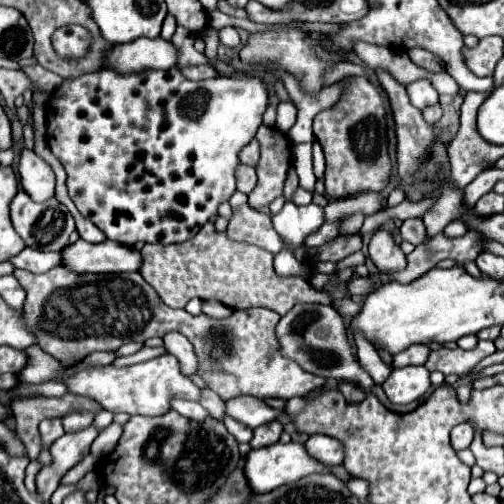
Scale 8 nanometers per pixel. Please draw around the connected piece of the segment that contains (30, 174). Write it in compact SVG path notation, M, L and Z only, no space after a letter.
M28 148L22 150L18 172L20 172L20 184L24 192L30 194L32 200L44 202L54 196L54 172L32 150Z

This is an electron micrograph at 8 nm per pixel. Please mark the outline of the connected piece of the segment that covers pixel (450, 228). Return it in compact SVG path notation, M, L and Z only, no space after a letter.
M456 219L449 223L446 228L444 229L444 234L446 236L454 238L458 236L462 236L467 232L468 228L463 220Z

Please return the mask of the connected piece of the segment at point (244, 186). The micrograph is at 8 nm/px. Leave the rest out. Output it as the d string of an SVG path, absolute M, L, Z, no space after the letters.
M240 164L240 166L236 168L236 184L238 184L238 190L240 190L240 192L250 194L252 188L256 186L256 170L254 170L252 166Z

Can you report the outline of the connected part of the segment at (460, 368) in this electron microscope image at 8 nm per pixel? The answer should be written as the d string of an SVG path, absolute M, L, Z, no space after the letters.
M480 340L478 346L474 350L448 350L448 348L440 348L440 350L432 350L432 356L428 356L426 368L432 370L440 370L444 376L448 374L456 374L456 376L464 376L466 372L470 372L482 358L491 355L496 351L493 341Z

